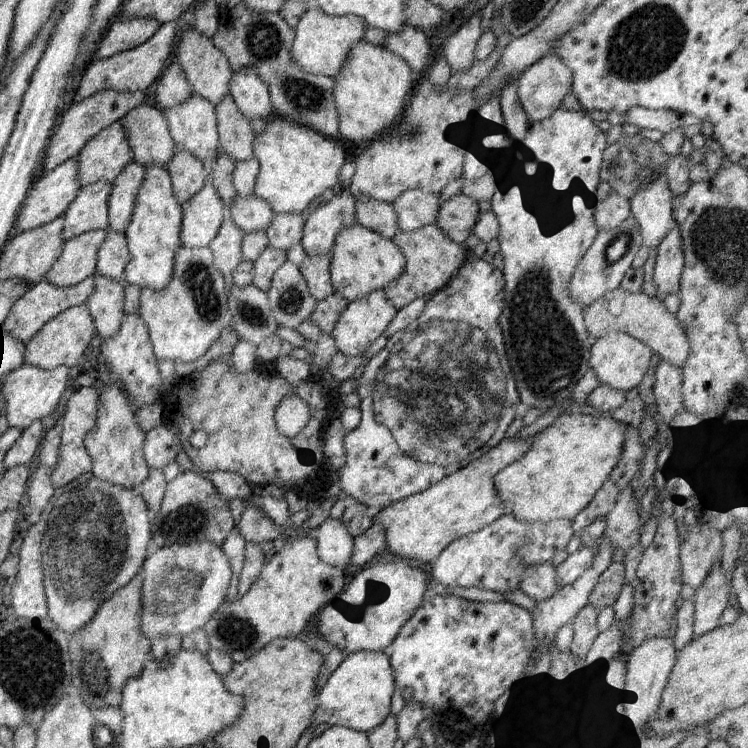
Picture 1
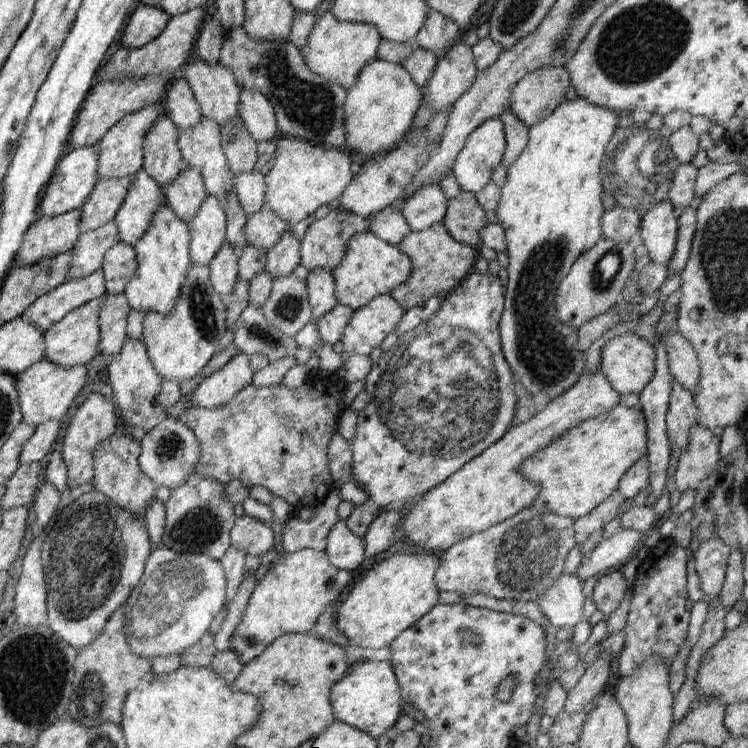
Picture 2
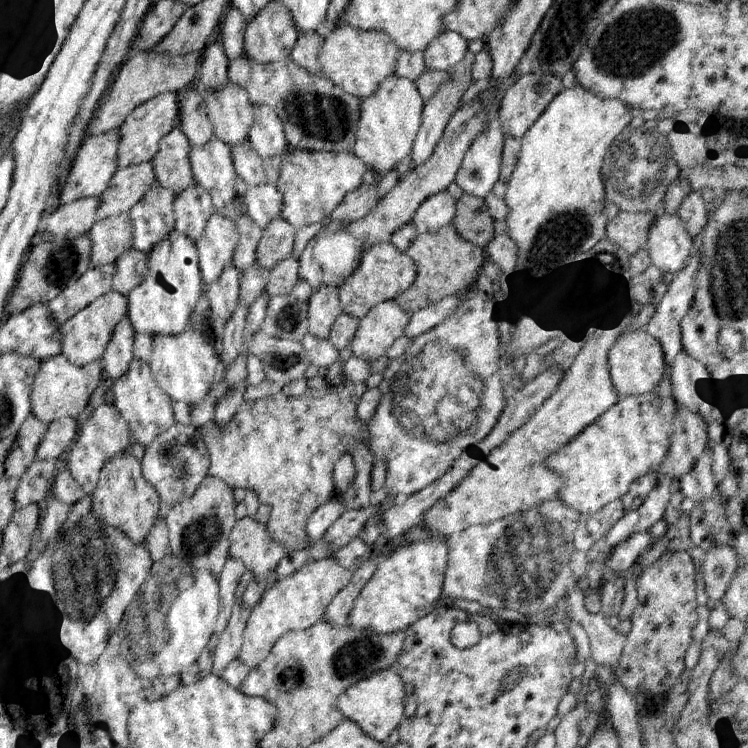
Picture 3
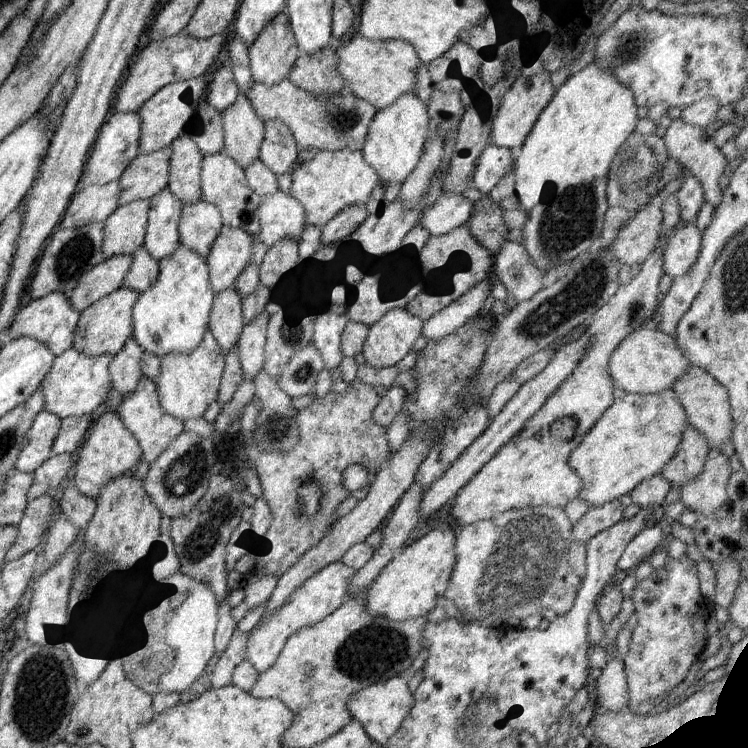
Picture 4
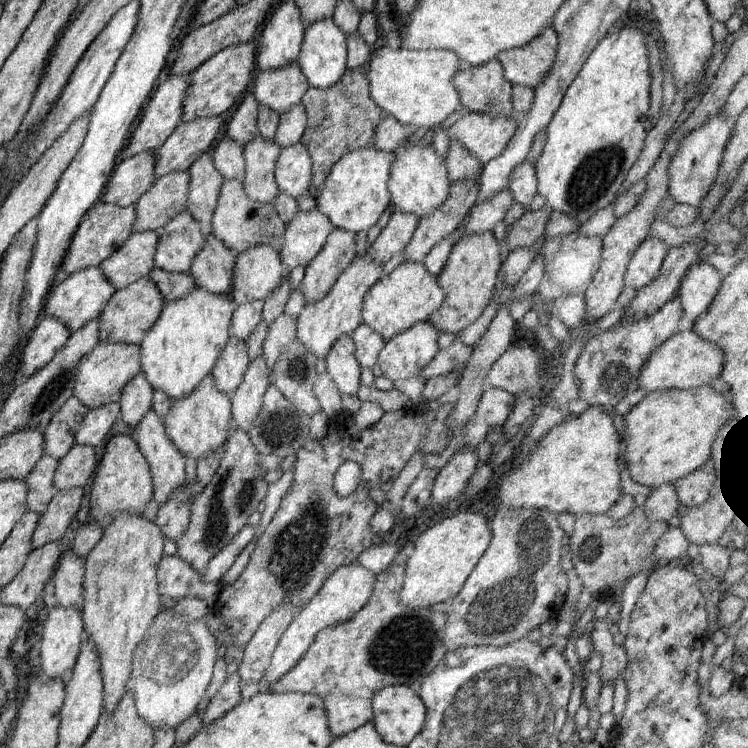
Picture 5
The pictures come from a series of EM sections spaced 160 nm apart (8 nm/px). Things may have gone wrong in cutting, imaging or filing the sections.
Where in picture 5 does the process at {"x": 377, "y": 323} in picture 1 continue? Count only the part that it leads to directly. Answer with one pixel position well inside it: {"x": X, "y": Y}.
{"x": 404, "y": 356}

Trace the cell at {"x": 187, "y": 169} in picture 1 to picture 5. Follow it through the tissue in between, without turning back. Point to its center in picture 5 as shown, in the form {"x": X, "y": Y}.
{"x": 213, "y": 268}

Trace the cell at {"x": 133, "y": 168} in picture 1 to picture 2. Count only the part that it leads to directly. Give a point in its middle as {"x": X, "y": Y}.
{"x": 144, "y": 196}

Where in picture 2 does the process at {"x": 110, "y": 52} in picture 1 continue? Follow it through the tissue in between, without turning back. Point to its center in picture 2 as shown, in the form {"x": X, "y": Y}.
{"x": 145, "y": 24}

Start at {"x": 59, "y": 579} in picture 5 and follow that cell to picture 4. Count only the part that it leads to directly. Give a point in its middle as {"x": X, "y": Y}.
{"x": 62, "y": 534}

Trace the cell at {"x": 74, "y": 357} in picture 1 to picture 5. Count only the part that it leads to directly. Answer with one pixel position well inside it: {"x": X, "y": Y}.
{"x": 133, "y": 309}

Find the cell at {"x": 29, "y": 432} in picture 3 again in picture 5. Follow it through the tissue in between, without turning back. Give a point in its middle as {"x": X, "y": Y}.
{"x": 59, "y": 436}

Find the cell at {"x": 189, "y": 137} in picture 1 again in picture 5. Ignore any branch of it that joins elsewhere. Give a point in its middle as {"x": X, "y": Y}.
{"x": 239, "y": 222}

